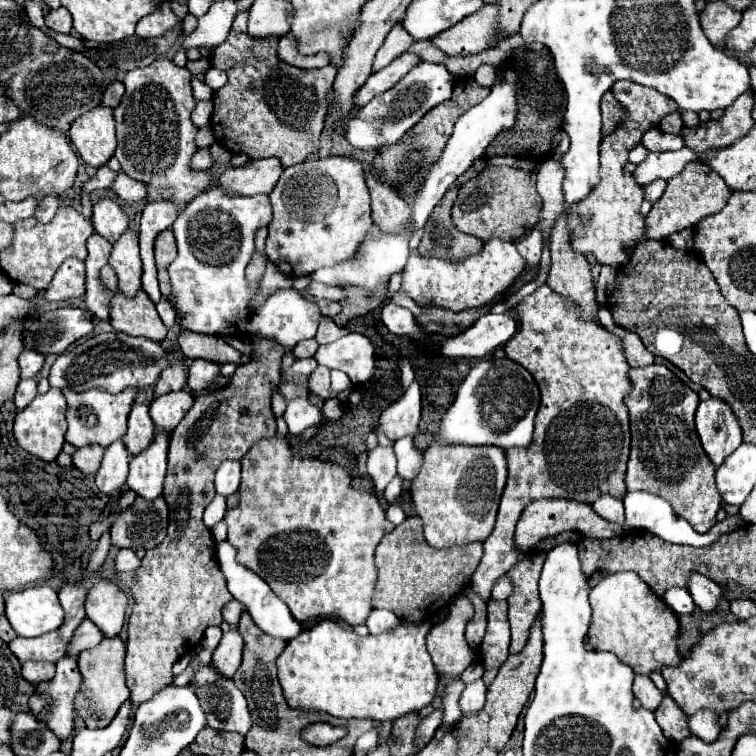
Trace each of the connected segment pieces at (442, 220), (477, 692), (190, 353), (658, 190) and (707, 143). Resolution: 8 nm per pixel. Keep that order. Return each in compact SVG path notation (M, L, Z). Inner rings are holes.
M453 186L447 190L447 194L441 198L441 202L435 206L433 214L429 216L423 236L419 242L421 254L433 254L439 258L449 258L449 260L459 260L469 254L475 254L481 250L483 242L477 240L471 234L459 232L453 226L451 220L451 208L455 204L459 186Z
M477 680L473 684L467 684L465 690L461 692L461 698L459 698L459 708L463 712L463 716L469 716L469 714L475 714L483 708L485 704L485 684L483 680Z
M181 330L179 348L189 360L209 360L215 364L243 364L243 354L229 346L219 336L205 336L205 334L189 334L189 330Z
M653 180L651 184L645 186L645 200L651 202L651 204L655 204L661 198L661 194L665 192L665 188L667 188L665 180Z
M749 88L725 110L721 120L709 120L697 128L683 128L685 146L701 154L709 148L723 148L733 144L755 124L755 120L751 118L751 108L753 90Z

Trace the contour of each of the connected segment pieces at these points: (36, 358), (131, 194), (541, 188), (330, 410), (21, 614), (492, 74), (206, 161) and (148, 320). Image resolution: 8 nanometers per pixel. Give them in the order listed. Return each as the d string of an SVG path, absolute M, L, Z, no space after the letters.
M23 350L19 356L19 368L21 378L33 378L43 366L43 354L37 354L33 350Z
M119 172L119 176L117 176L117 180L113 182L111 190L113 190L119 198L123 198L123 200L127 200L127 202L141 200L141 198L147 196L147 184L135 180L135 178L131 178L131 176L127 176L125 172Z
M551 158L541 164L537 170L537 192L543 198L543 212L541 212L541 222L539 230L541 232L551 232L555 218L559 218L563 210L563 178L565 178L565 168Z
M331 398L331 400L327 400L325 402L325 406L321 408L323 410L323 422L327 422L327 420L337 420L337 418L341 418L341 414L343 414L343 406L341 406L341 400L337 400L337 398Z
M49 586L15 590L5 598L5 616L17 636L41 636L57 630L63 620L63 608L57 592Z
M482 64L474 74L475 81L483 87L492 87L497 79L495 68Z
M203 148L203 150L197 150L197 152L193 154L191 168L193 168L193 170L209 170L209 168L211 168L211 158L209 158L209 152L207 152L207 148Z
M117 290L111 298L109 322L115 330L129 336L145 336L157 342L167 336L167 328L161 322L155 304L143 290L139 290L133 298L127 298Z

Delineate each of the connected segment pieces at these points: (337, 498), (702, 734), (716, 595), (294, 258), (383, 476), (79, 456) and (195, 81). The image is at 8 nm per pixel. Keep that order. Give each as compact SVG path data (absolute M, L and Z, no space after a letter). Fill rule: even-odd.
M277 434L271 436L271 438L261 438L251 446L251 450L241 460L239 502L231 510L227 510L223 520L227 524L227 540L237 548L237 560L243 566L247 566L249 570L253 570L255 574L259 574L271 586L271 590L289 606L289 610L291 610L291 614L297 622L305 622L309 618L339 618L339 620L345 620L347 624L351 624L351 626L365 624L367 616L373 610L373 592L375 592L375 584L377 584L375 548L385 534L385 530L383 530L385 510L381 508L381 504L377 502L377 498L373 494L355 490L351 486L351 476L343 466L333 464L333 462L325 462L325 460L319 460L319 458L301 458L301 456L293 454L289 442L281 436L277 436Z
M699 710L697 714L689 716L689 732L697 738L701 738L703 742L711 742L717 740L719 732L721 732L721 724L719 724L719 714L713 710Z
M691 572L689 574L689 580L687 580L687 590L689 594L693 596L695 604L705 610L705 612L711 612L717 608L719 600L721 600L721 588L717 582L709 580L707 576L699 574L699 572Z
M351 156L309 158L301 164L285 168L275 190L269 194L269 200L273 206L273 220L269 222L265 252L269 260L287 276L307 276L323 266L333 266L349 258L373 226L369 190L365 186L365 178L361 178L361 162ZM329 180L333 180L335 188L329 188Z
M377 446L375 450L371 450L369 458L367 458L367 472L373 478L377 492L383 492L385 486L397 474L397 462L395 462L393 448L391 446Z
M89 444L89 446L81 446L73 452L73 466L77 466L81 472L85 474L95 474L97 466L101 464L103 458L103 446L99 444Z
M191 76L191 86L193 86L193 94L197 100L203 100L203 98L213 98L213 90L203 84L197 76Z

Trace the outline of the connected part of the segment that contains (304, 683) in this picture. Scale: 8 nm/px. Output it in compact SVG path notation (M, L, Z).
M323 620L293 638L277 658L279 682L293 708L321 710L337 718L371 718L393 722L429 706L439 674L425 646L431 622L401 622L383 634L357 636L333 620Z

